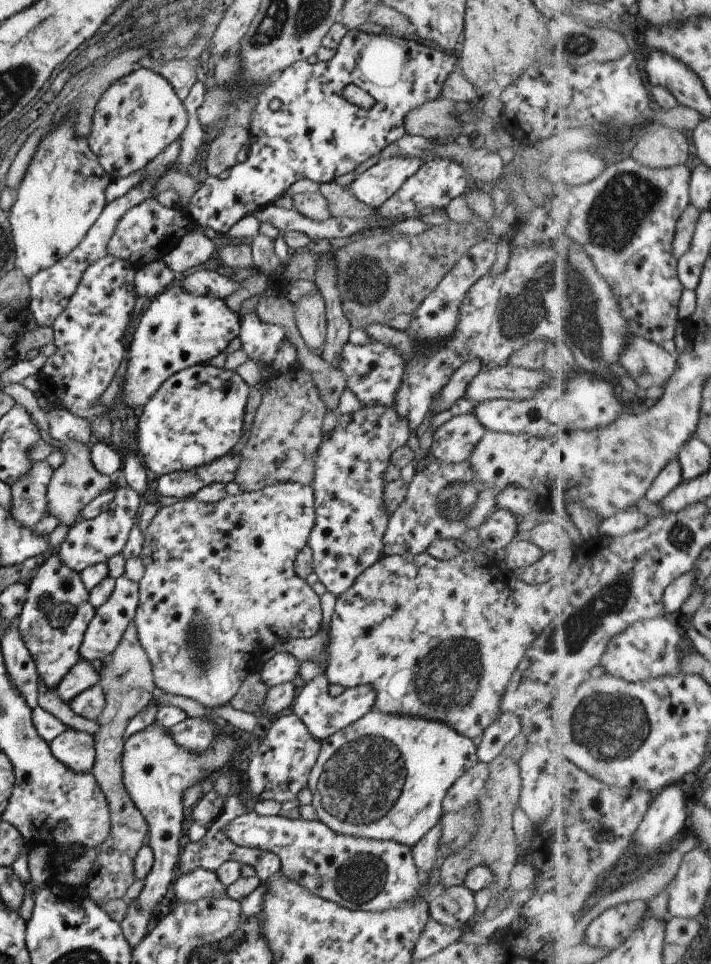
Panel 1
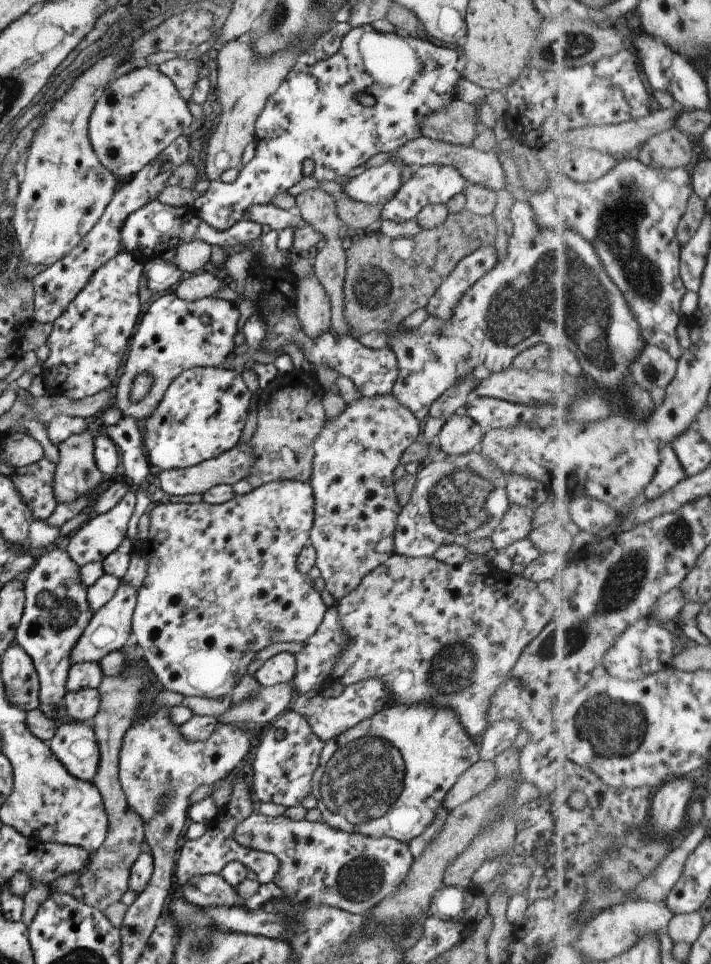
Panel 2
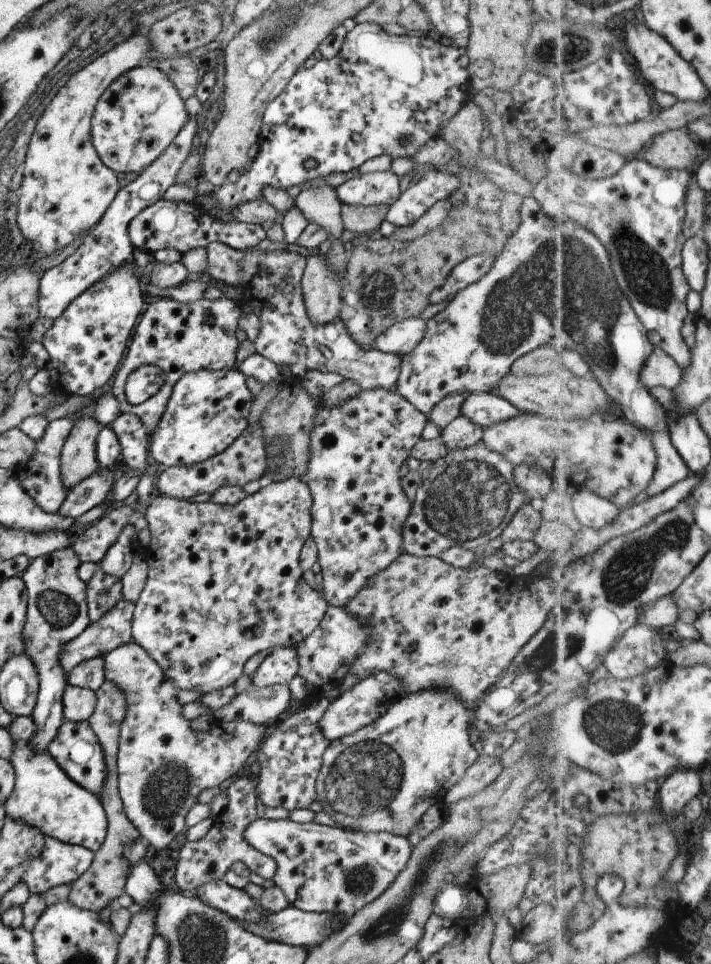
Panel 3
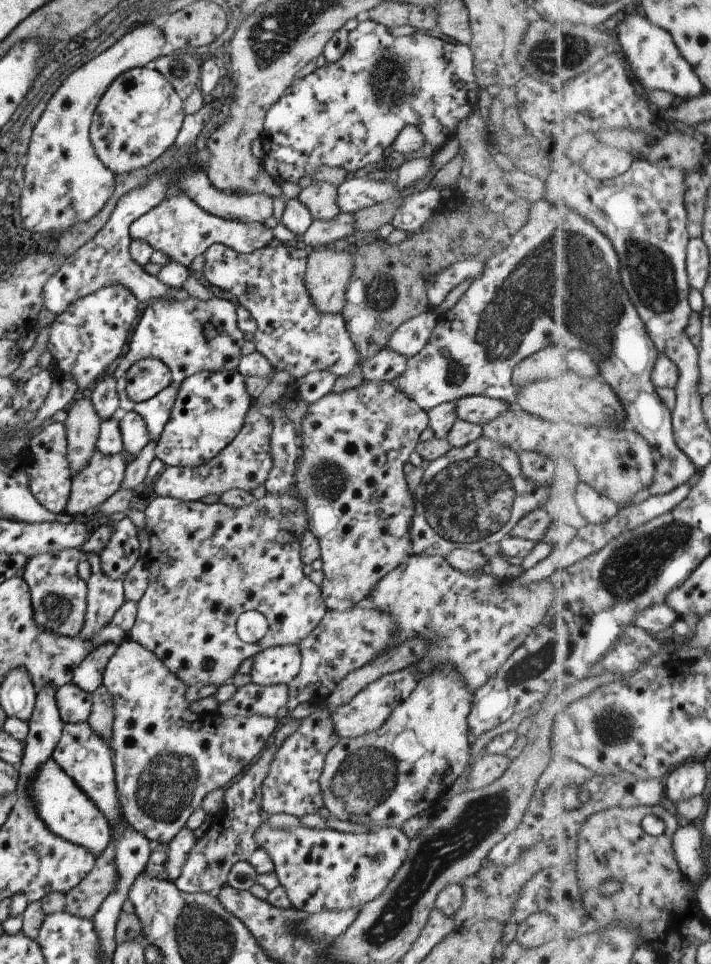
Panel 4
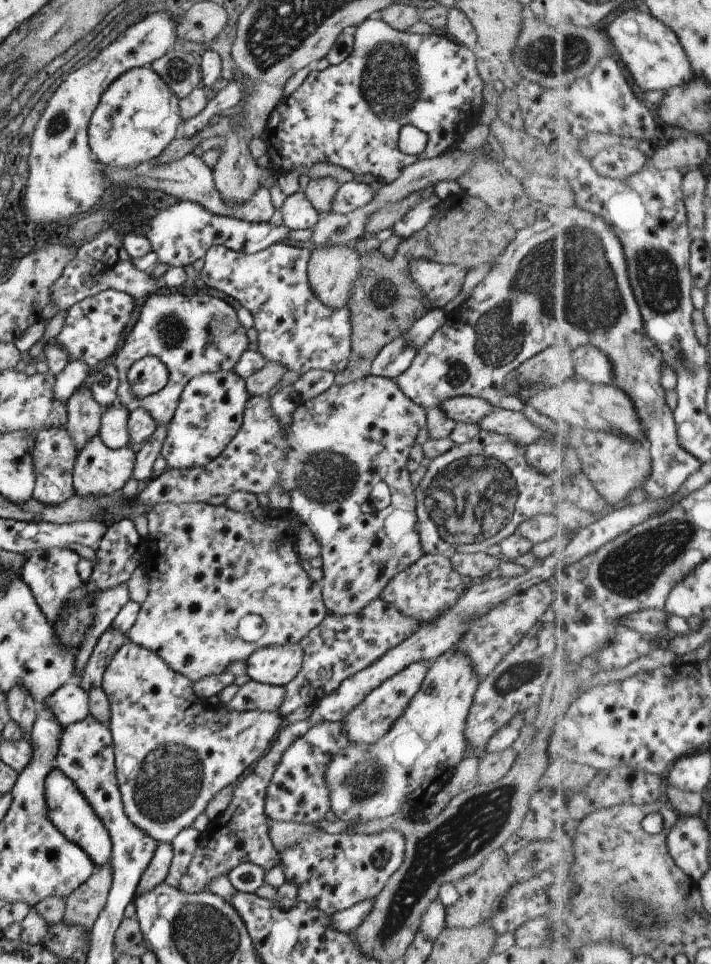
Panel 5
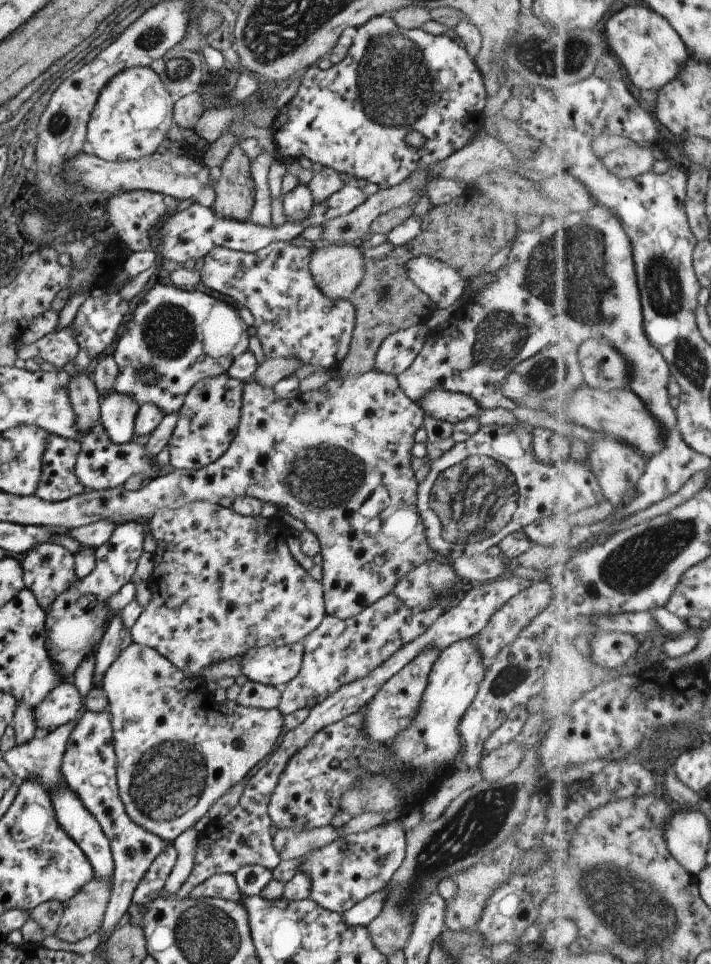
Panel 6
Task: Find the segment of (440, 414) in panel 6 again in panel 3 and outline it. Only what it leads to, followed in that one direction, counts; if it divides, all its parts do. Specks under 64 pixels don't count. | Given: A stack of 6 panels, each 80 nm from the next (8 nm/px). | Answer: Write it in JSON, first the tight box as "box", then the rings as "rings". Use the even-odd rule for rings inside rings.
{"box":[460,393,521,429],"rings":[[[467,393],[460,414],[482,429],[521,413],[510,402],[493,393]]]}

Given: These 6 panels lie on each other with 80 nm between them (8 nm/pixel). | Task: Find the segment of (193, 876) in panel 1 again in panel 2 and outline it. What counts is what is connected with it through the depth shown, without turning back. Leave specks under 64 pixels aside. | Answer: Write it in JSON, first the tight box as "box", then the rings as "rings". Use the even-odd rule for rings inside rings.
{"box":[182,875,242,907],"rings":[[[197,875],[182,887],[183,898],[197,907],[239,907],[242,898],[219,875]]]}

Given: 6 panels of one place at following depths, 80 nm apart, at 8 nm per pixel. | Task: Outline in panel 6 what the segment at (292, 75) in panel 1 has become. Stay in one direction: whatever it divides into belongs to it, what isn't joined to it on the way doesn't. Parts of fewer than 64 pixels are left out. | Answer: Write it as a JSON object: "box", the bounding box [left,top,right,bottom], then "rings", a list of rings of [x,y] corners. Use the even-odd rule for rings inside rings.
{"box":[269,14,487,189],"rings":[[[388,14],[370,18],[356,28],[355,36],[349,41],[347,54],[341,59],[341,62],[331,65],[324,71],[318,69],[316,64],[309,65],[302,75],[295,95],[277,111],[269,128],[278,152],[277,158],[284,162],[288,168],[291,168],[295,165],[296,156],[304,156],[310,162],[317,162],[323,167],[332,168],[339,173],[351,174],[355,179],[367,180],[368,183],[375,184],[379,189],[394,187],[409,178],[415,171],[426,169],[436,162],[446,159],[451,153],[462,149],[477,138],[475,136],[482,130],[483,105],[487,98],[487,94],[483,90],[481,76],[481,72],[467,51],[460,48],[447,35],[433,35],[419,27],[414,29],[401,28]],[[410,131],[417,131],[423,137],[423,144],[418,149],[409,146],[405,140],[406,134]]]}

